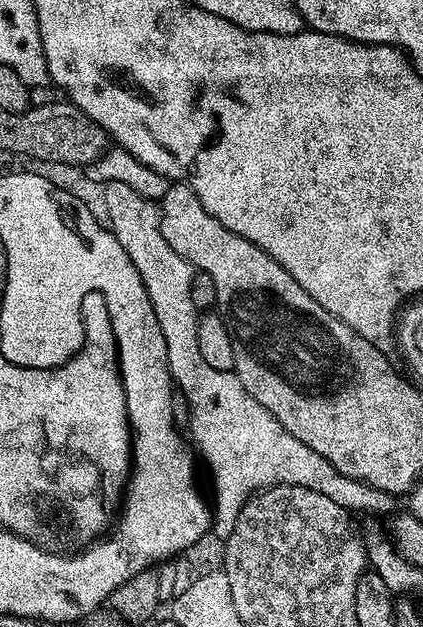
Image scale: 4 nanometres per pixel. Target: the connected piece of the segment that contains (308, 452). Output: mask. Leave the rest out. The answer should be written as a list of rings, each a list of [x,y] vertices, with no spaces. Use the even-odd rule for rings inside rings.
[[[108,183],[101,188],[102,203],[106,206],[105,222],[108,224],[110,231],[114,235],[114,242],[124,249],[124,253],[128,253],[128,257],[132,261],[132,265],[136,265],[136,273],[140,273],[140,281],[144,281],[144,289],[148,291],[148,301],[152,301],[152,309],[156,313],[156,321],[160,321],[160,333],[164,333],[164,345],[168,345],[168,369],[170,377],[174,380],[174,386],[186,398],[186,407],[190,410],[190,431],[194,434],[194,439],[198,442],[197,450],[200,452],[200,459],[206,462],[206,467],[210,470],[210,475],[214,478],[214,499],[212,495],[212,535],[218,538],[218,541],[224,541],[232,533],[232,529],[236,525],[236,517],[240,513],[242,506],[246,504],[247,499],[251,495],[268,487],[282,487],[283,485],[296,485],[304,489],[316,489],[316,493],[324,493],[324,497],[332,497],[332,501],[336,501],[336,505],[340,505],[343,509],[351,513],[357,511],[368,511],[370,514],[382,515],[385,511],[393,512],[396,503],[395,496],[384,493],[380,489],[376,489],[367,483],[356,481],[352,477],[344,477],[344,473],[340,473],[332,465],[328,465],[328,461],[324,461],[324,457],[320,457],[320,453],[316,453],[314,449],[308,449],[308,445],[304,445],[304,441],[296,441],[296,437],[292,437],[292,433],[288,433],[288,429],[284,429],[284,425],[280,425],[280,421],[276,421],[276,417],[272,417],[272,413],[268,413],[268,409],[264,409],[264,405],[260,405],[256,401],[256,397],[252,397],[252,393],[248,393],[248,389],[244,389],[244,385],[240,385],[238,376],[233,371],[221,371],[220,369],[212,369],[212,365],[208,365],[208,361],[204,361],[204,357],[200,357],[200,345],[196,345],[196,329],[198,328],[199,312],[196,305],[192,305],[192,277],[195,268],[184,257],[180,257],[180,253],[176,253],[172,249],[172,245],[168,245],[168,241],[164,241],[164,233],[160,225],[160,207],[153,199],[145,199],[140,197],[140,193],[136,193],[136,189],[128,189],[128,185],[120,185],[119,183]]]

